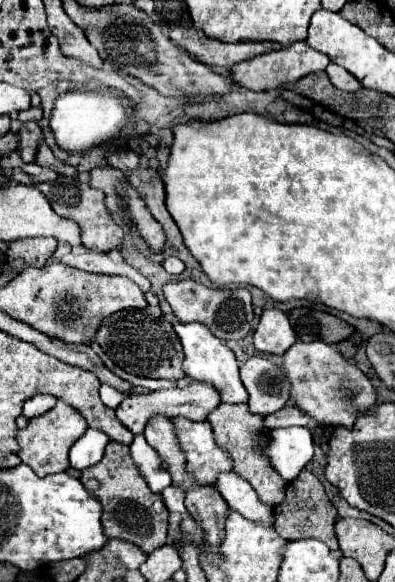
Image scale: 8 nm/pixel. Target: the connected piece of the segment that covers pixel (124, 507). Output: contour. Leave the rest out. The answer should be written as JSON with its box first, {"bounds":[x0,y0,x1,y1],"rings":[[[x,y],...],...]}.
{"bounds":[79,441,169,553],"rings":[[[109,441],[103,459],[83,469],[79,479],[83,487],[101,501],[101,507],[103,507],[101,523],[103,523],[103,533],[107,539],[115,537],[115,539],[131,541],[137,547],[141,547],[145,553],[151,553],[153,549],[167,543],[167,515],[169,513],[167,509],[163,513],[153,511],[153,501],[159,499],[159,495],[155,495],[149,489],[147,481],[143,479],[137,465],[133,463],[127,445]]]}

